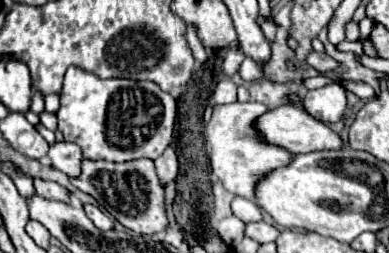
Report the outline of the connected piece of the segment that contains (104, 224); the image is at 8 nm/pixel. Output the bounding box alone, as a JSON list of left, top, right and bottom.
[84,205,114,231]

